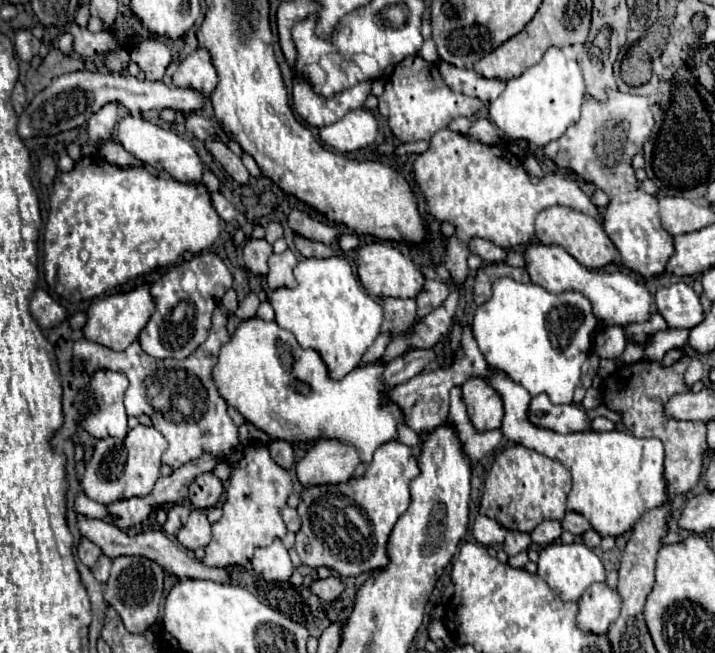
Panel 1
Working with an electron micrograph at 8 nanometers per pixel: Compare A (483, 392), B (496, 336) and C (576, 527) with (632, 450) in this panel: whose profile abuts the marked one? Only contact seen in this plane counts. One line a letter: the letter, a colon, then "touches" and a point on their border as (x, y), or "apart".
A: touches (501, 399)
B: touches (516, 382)
C: touches (583, 517)

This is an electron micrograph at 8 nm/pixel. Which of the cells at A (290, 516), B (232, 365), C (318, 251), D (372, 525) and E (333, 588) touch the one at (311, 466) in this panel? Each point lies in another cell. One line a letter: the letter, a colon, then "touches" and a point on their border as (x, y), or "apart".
A: apart
B: touches (347, 443)
C: apart
D: touches (329, 483)
E: apart

